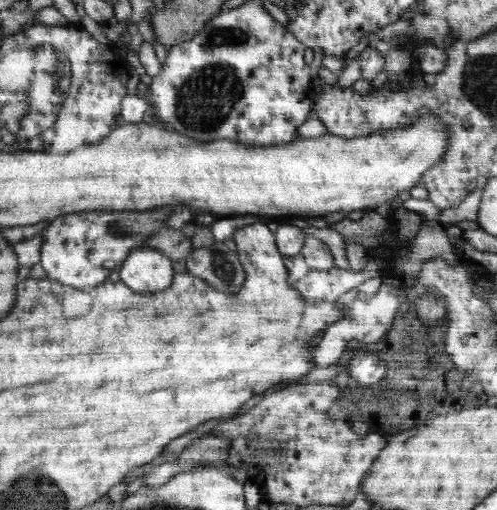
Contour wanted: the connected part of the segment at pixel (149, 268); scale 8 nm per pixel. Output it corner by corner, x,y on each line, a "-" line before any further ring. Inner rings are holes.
151,247
131,249
119,268
120,280
135,293
165,291
173,283
173,261

